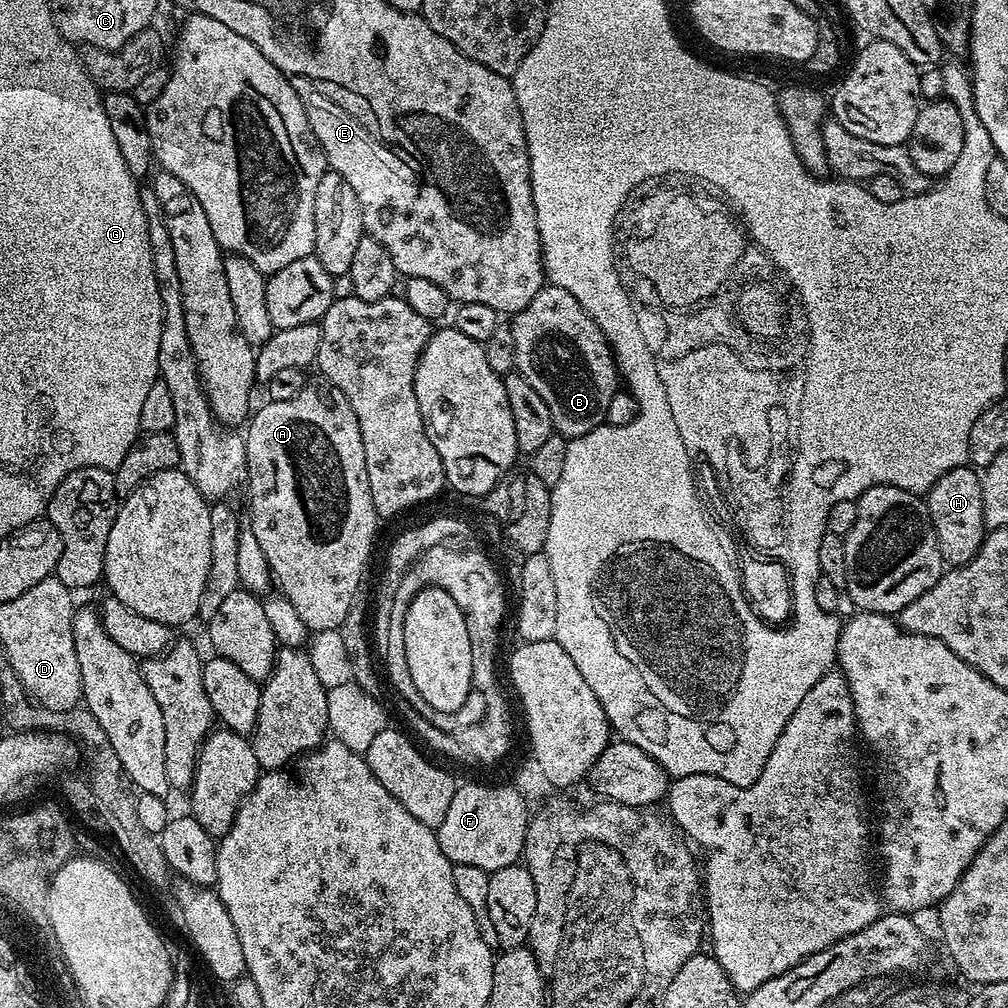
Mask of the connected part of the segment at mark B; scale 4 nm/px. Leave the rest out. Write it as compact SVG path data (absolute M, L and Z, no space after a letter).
M545 283L543 288L538 290L538 294L534 294L534 298L530 302L530 306L526 306L521 312L515 313L510 320L512 333L514 334L514 354L516 355L515 371L522 374L522 378L526 378L526 382L530 382L530 386L534 386L534 390L538 390L539 396L546 402L546 407L550 409L550 418L552 419L552 427L559 435L565 438L581 436L590 430L594 430L606 421L606 406L610 406L610 398L614 398L614 394L618 391L618 369L616 366L616 357L613 356L611 348L608 347L608 339L604 336L604 331L592 321L590 314L586 314L586 310L582 310L582 306L578 302L578 298L574 298L574 294L570 294L570 290L559 288L557 284Z

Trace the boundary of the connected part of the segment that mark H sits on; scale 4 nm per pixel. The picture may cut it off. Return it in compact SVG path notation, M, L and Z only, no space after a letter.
M975 467L955 468L942 474L942 478L938 478L938 482L934 482L934 486L926 494L930 522L938 534L940 553L949 565L967 564L976 557L977 550L984 543L986 529L982 510L981 479L981 473Z

